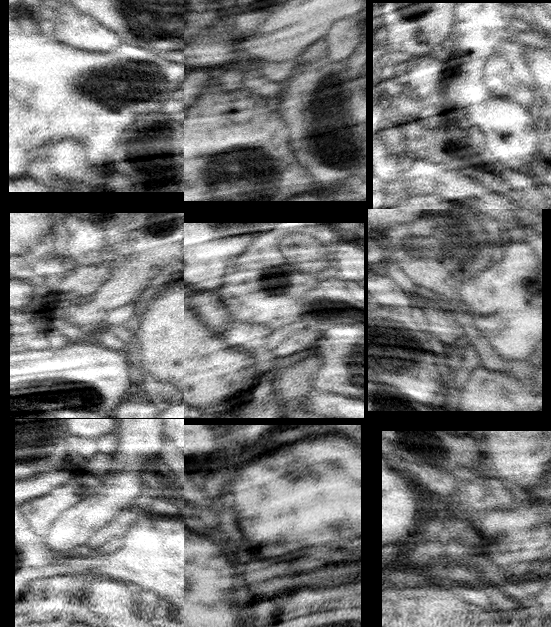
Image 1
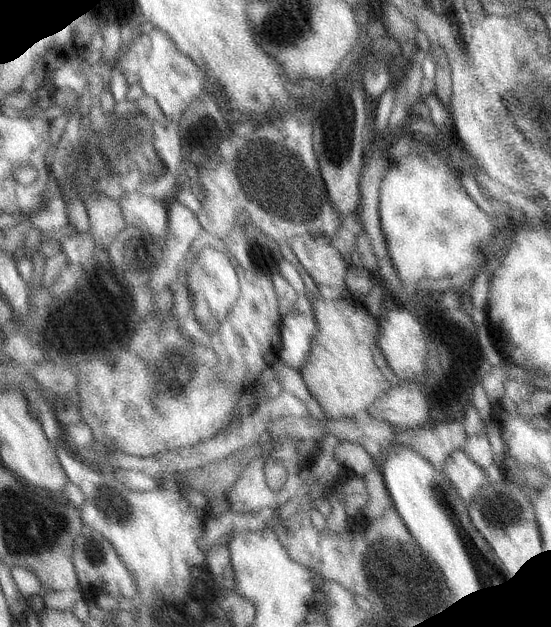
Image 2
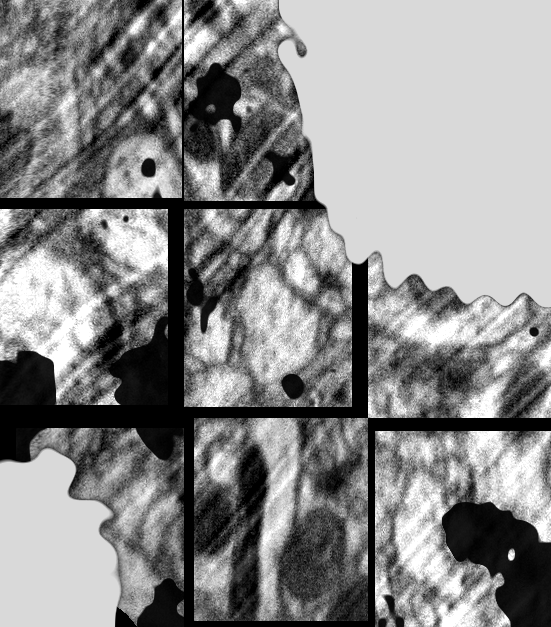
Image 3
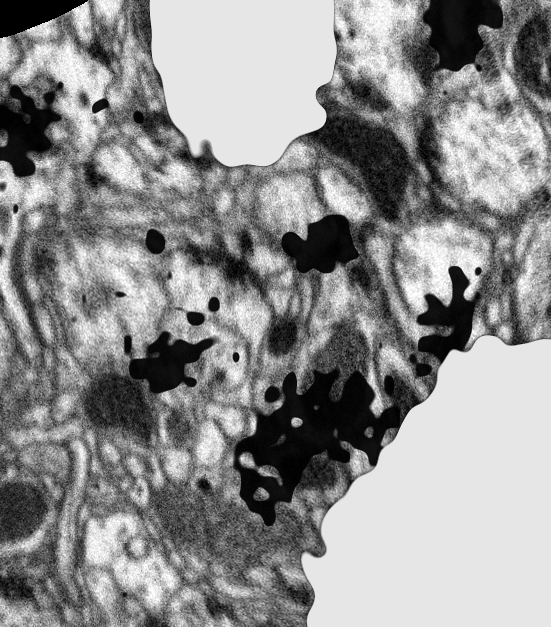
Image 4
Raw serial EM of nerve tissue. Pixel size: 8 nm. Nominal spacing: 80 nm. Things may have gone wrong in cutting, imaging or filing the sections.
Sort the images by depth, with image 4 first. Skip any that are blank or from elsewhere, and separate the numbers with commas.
4, 2, 3, 1

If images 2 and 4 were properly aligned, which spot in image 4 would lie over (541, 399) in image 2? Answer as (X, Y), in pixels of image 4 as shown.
(417, 74)

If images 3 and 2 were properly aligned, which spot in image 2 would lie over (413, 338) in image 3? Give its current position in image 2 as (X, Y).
(228, 427)

